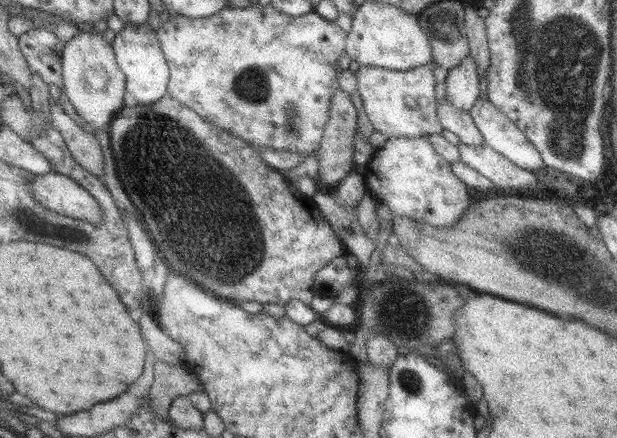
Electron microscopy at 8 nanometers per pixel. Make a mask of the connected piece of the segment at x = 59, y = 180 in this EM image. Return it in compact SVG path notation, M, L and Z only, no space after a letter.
M48 172L31 178L33 198L47 210L87 222L92 226L102 224L103 210L99 202L68 176Z

